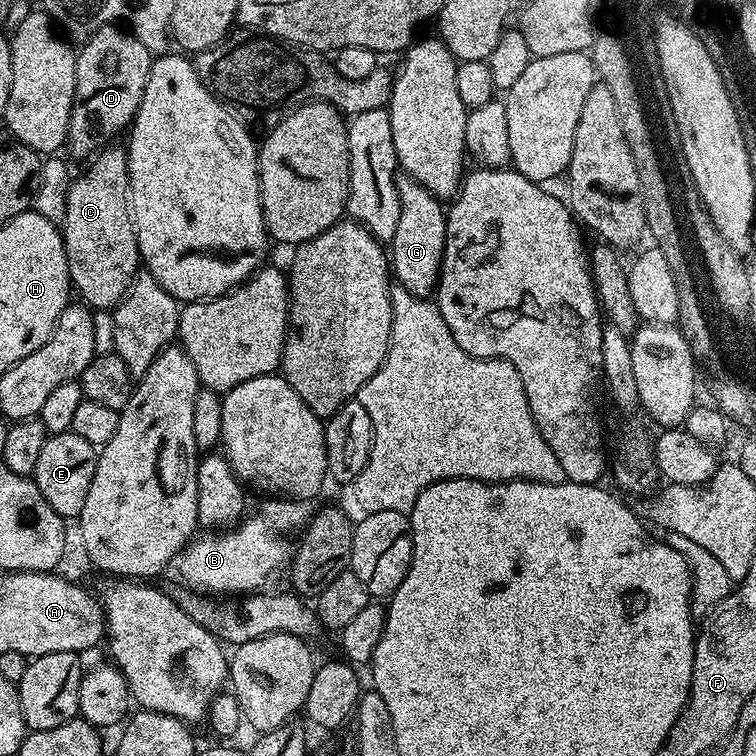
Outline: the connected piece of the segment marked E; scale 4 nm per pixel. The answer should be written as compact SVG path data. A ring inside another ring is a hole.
M71 430L49 435L42 450L38 453L38 462L34 479L42 498L59 516L79 517L82 506L86 506L86 494L90 494L90 482L94 482L96 469L97 445L78 438Z

